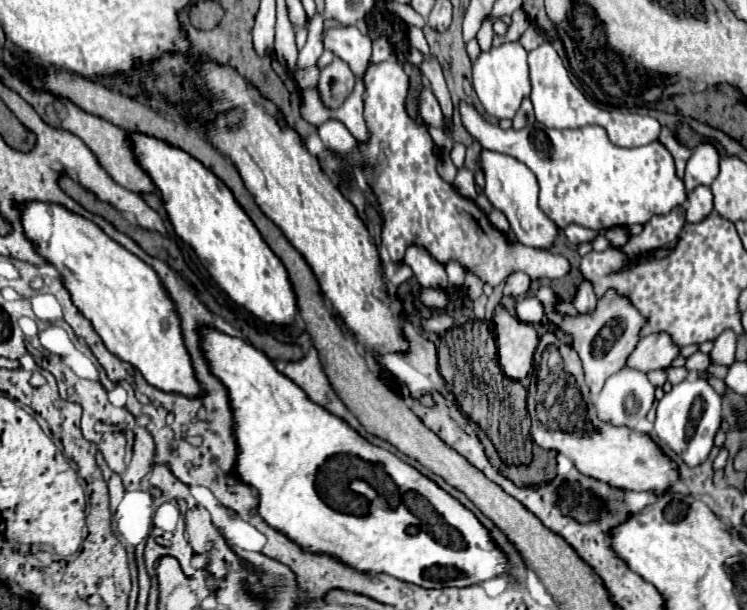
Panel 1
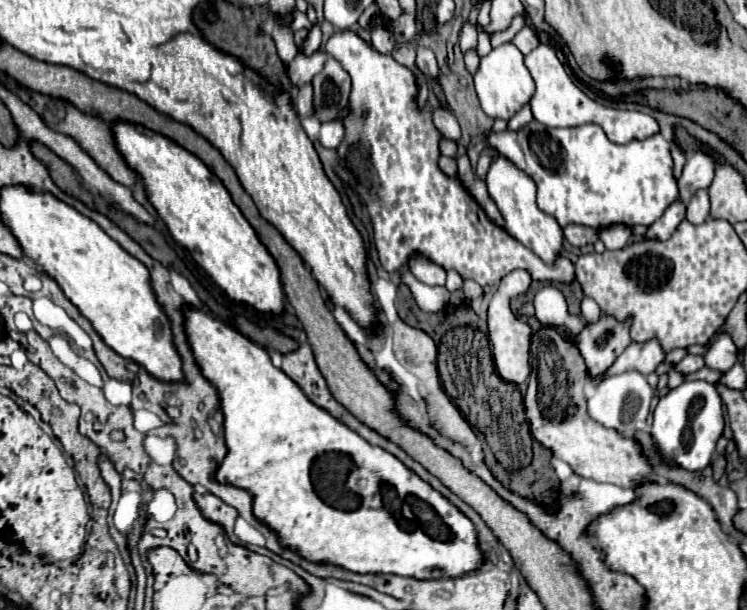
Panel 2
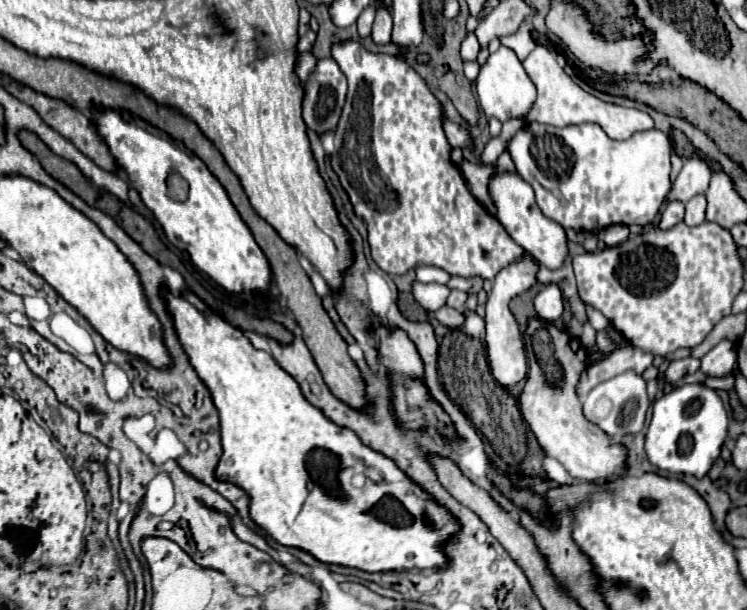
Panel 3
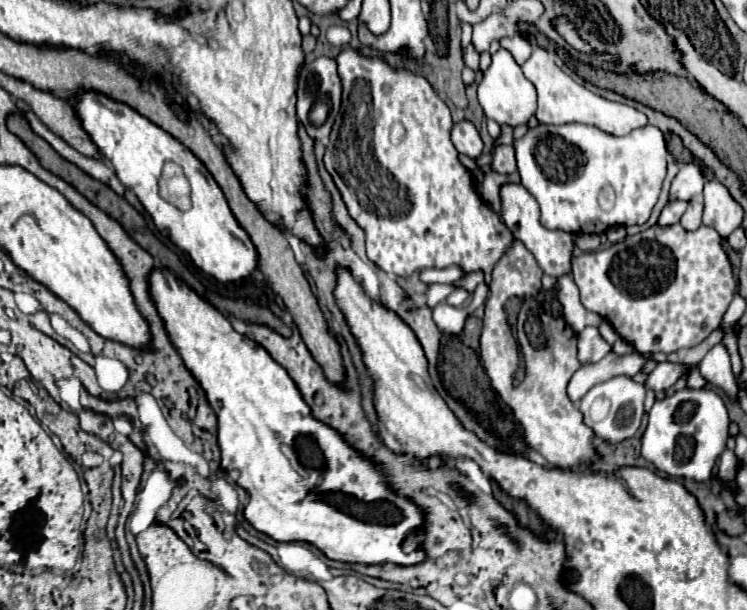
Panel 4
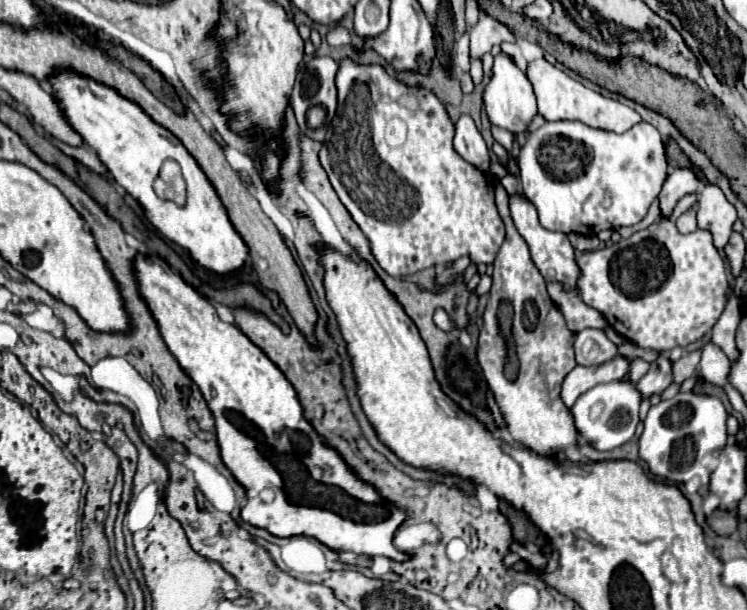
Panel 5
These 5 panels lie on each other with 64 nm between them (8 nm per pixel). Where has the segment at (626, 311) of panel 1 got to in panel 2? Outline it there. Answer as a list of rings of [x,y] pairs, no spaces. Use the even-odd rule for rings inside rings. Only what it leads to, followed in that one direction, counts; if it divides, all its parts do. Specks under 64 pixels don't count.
[[[604,316],[596,324],[588,324],[578,336],[576,336],[576,346],[580,348],[588,374],[594,378],[594,386],[600,384],[598,376],[620,356],[620,352],[632,344],[630,334],[628,334],[628,322],[618,322],[612,316]]]

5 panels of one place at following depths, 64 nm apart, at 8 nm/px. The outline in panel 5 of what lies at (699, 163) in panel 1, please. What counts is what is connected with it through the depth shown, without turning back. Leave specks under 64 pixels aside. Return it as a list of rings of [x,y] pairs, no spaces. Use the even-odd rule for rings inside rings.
[[[676,168],[672,170],[666,180],[664,180],[664,186],[658,194],[658,200],[660,200],[660,216],[662,218],[670,218],[676,202],[688,194],[688,192],[696,192],[700,186],[696,174],[688,168]]]

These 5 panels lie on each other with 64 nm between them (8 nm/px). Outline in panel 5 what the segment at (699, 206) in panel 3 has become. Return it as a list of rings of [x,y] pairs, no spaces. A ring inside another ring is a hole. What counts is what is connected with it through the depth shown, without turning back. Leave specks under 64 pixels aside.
[[[692,206],[688,212],[684,212],[678,220],[676,220],[676,228],[680,234],[690,234],[696,230],[696,206]]]

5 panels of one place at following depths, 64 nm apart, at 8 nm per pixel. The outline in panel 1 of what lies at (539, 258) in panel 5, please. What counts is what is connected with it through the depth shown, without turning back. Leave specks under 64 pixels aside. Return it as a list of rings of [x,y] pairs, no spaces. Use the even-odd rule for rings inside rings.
[[[490,150],[480,152],[480,166],[486,174],[484,194],[490,200],[490,204],[508,218],[510,230],[516,236],[516,240],[536,250],[550,250],[558,236],[558,226],[538,206],[536,176],[524,164],[520,164],[518,160],[512,160],[512,156],[504,156],[500,152],[490,152]]]

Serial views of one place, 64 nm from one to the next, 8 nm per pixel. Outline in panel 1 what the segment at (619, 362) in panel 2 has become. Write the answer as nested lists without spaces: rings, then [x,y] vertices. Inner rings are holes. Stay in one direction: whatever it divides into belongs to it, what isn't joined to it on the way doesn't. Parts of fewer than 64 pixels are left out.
[[[656,334],[656,336],[646,336],[642,338],[632,354],[626,360],[626,368],[634,368],[640,372],[650,372],[658,368],[670,366],[670,362],[678,356],[678,348],[668,340],[668,336]]]

